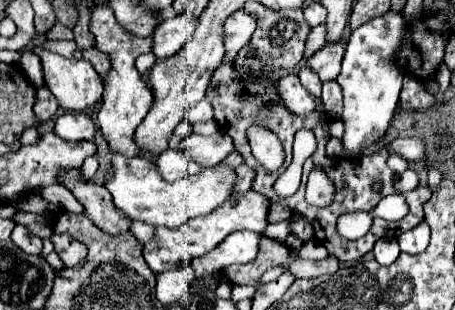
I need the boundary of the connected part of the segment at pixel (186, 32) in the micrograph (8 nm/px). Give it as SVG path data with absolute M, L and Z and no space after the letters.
M169 16L153 32L153 54L157 60L165 60L181 50L187 38L193 34L197 20L193 16Z

